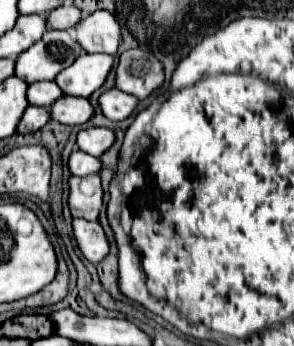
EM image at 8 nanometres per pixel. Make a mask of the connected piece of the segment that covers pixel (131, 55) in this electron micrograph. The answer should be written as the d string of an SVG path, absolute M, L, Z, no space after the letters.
M130 49L124 51L116 67L116 87L138 99L148 97L164 81L164 71L160 61L148 53Z

